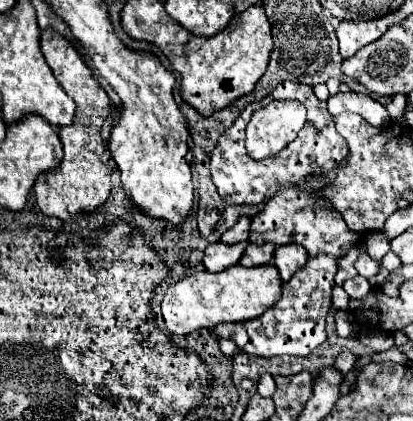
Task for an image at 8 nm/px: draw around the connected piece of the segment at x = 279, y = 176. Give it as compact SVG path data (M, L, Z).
M282 83L278 85L278 91L272 91L272 95L274 93L278 95L278 99L280 97L300 99L308 109L308 119L300 129L300 135L292 143L288 143L288 147L284 147L280 153L264 161L254 161L246 153L218 153L216 145L216 149L210 155L210 177L212 183L216 185L218 195L226 203L260 205L272 185L294 185L316 173L328 173L334 167L340 167L340 163L348 155L346 139L342 139L342 135L338 135L338 131L334 129L334 121L326 109L326 103L314 95L312 87L298 83Z

